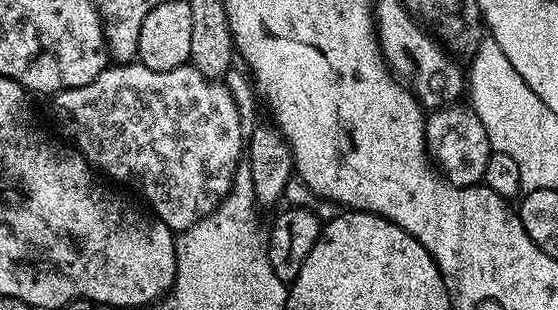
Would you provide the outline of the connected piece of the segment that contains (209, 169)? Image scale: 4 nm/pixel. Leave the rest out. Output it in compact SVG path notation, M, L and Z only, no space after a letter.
M137 61L110 65L99 73L96 81L53 96L54 119L91 167L139 191L146 198L145 206L163 219L171 231L181 233L222 202L234 183L234 173L240 166L238 158L244 155L244 131L242 135L238 103L224 84L204 77L189 65L167 71L148 69Z

